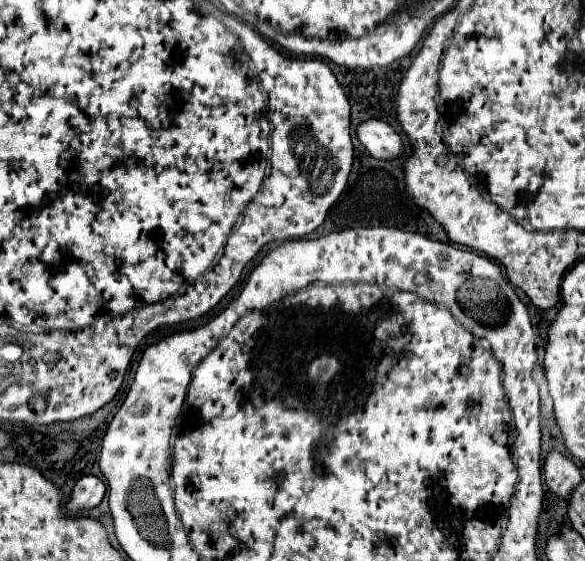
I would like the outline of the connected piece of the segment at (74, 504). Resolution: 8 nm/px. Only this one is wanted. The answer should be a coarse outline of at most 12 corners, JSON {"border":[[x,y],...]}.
{"border":[[86,475],[72,489],[64,509],[70,517],[96,507],[104,483]]}

